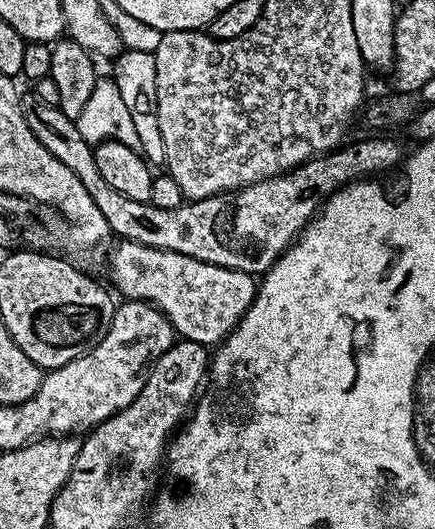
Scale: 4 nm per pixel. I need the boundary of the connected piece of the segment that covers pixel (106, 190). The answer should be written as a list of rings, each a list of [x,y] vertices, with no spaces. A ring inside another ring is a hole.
[[[30,92],[22,98],[22,111],[24,120],[28,120],[28,128],[32,128],[32,136],[36,136],[36,140],[40,140],[40,144],[44,144],[64,168],[69,168],[80,184],[84,184],[88,196],[92,196],[96,208],[100,208],[111,235],[119,234],[117,237],[127,242],[180,252],[180,256],[192,256],[192,260],[204,260],[220,268],[232,268],[255,276],[264,275],[273,268],[278,257],[305,230],[331,194],[347,182],[382,176],[378,174],[394,165],[397,167],[404,158],[401,148],[386,138],[390,136],[366,136],[368,138],[363,142],[319,154],[285,174],[275,174],[240,190],[195,202],[186,200],[180,208],[156,208],[150,201],[132,200],[124,196],[124,192],[116,192],[116,188],[100,176],[94,146],[80,134],[75,119],[64,116],[59,106],[46,104],[36,93]]]

